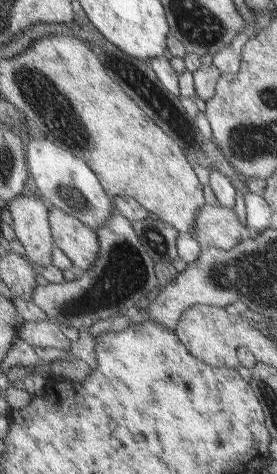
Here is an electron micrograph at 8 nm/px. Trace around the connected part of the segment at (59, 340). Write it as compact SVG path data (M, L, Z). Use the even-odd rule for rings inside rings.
M48 320L27 322L19 327L18 337L31 348L54 348L66 352L73 349L73 344L62 332Z

